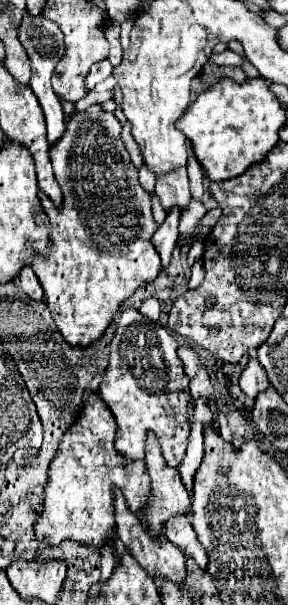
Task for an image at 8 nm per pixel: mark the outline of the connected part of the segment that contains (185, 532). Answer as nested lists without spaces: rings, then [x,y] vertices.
[[[175,516],[173,520],[169,520],[167,528],[165,528],[165,536],[167,536],[169,542],[173,542],[175,546],[179,546],[185,556],[191,556],[201,570],[207,568],[205,548],[199,546],[197,536],[195,536],[195,532],[193,532],[191,522],[189,522],[187,516]]]

